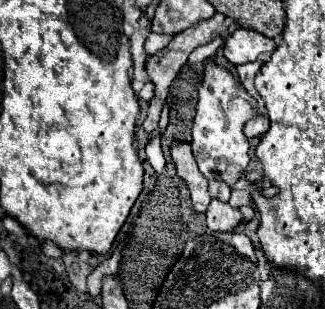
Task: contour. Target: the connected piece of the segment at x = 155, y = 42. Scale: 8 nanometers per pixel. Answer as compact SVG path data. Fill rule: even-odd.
M151 33L145 41L145 53L147 53L147 59L151 59L153 55L157 55L163 47L167 47L167 43L171 41L171 35L157 35L157 33Z

